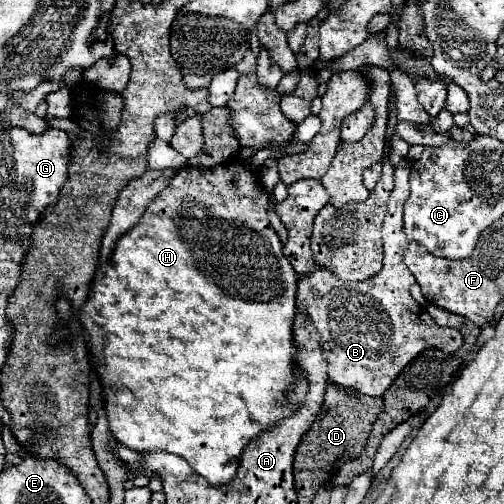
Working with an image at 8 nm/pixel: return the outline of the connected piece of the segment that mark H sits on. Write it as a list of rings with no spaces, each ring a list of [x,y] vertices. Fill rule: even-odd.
[[[233,159],[213,169],[197,169],[197,167],[183,167],[179,173],[169,181],[169,185],[151,201],[147,211],[143,213],[139,225],[131,229],[125,239],[119,239],[115,251],[111,255],[111,263],[107,267],[99,267],[95,279],[91,283],[91,295],[81,307],[81,323],[83,329],[89,333],[87,347],[91,353],[91,361],[95,371],[101,375],[105,383],[105,407],[109,415],[109,427],[125,447],[133,451],[167,451],[173,455],[183,457],[199,475],[203,475],[213,487],[227,485],[235,479],[239,459],[245,447],[255,441],[263,431],[275,427],[277,421],[287,419],[299,411],[305,403],[305,395],[309,391],[309,381],[301,365],[297,363],[299,347],[293,339],[293,321],[295,321],[295,295],[297,295],[297,275],[281,251],[281,241],[275,229],[269,225],[267,219],[267,203],[269,195],[263,189],[257,173],[259,169],[253,167],[245,159]],[[193,207],[205,207],[207,217],[199,219],[193,215]]]

